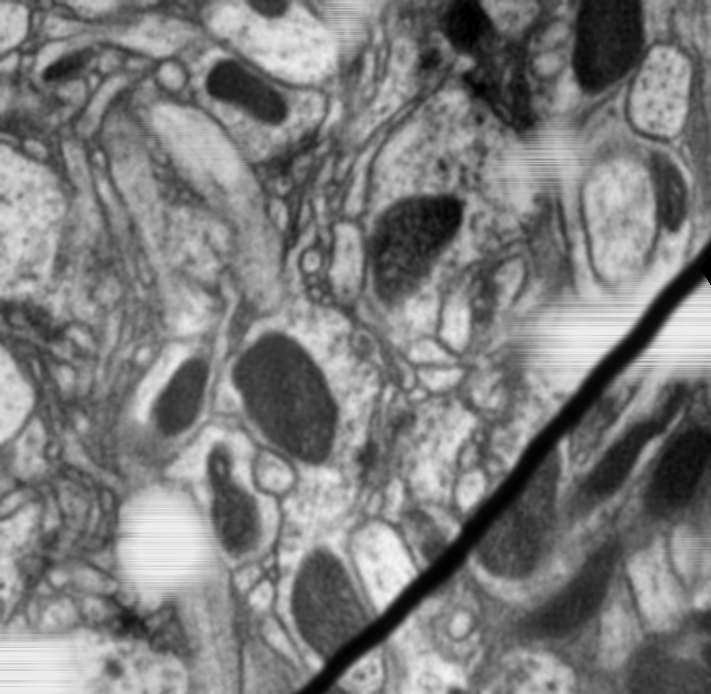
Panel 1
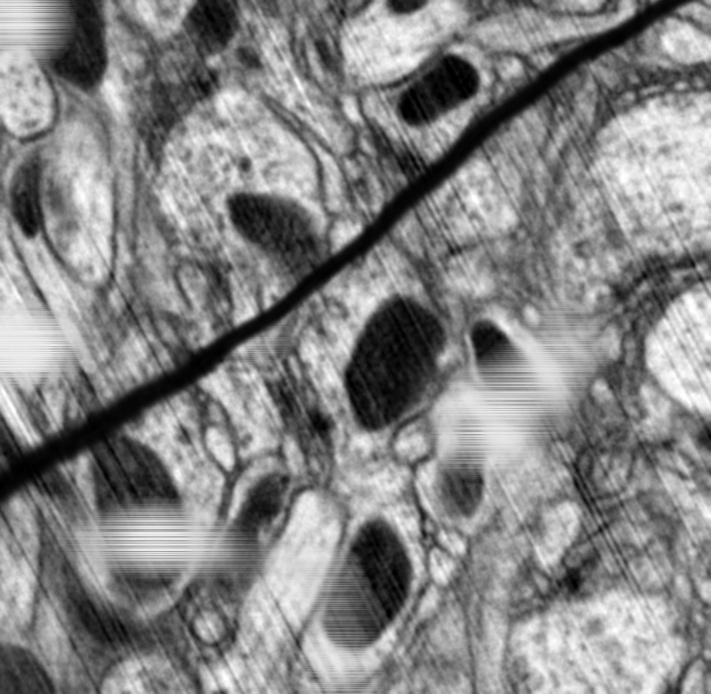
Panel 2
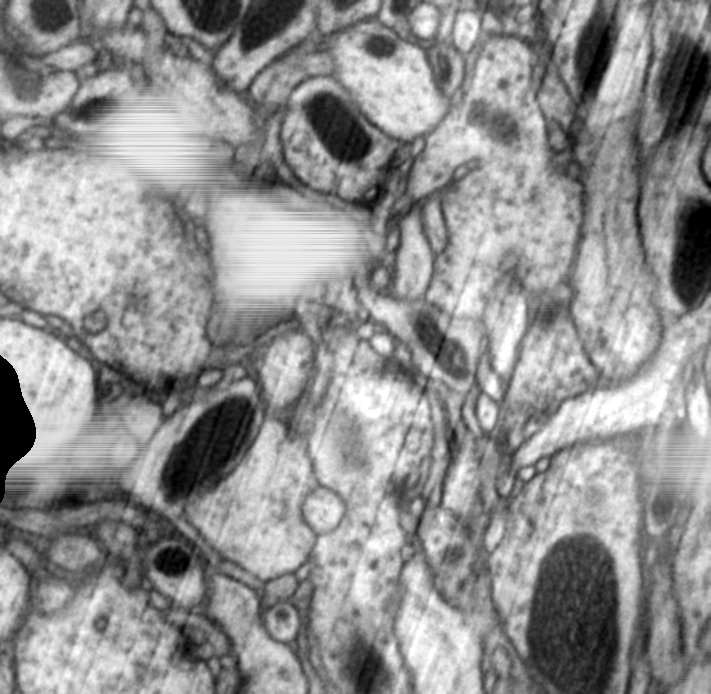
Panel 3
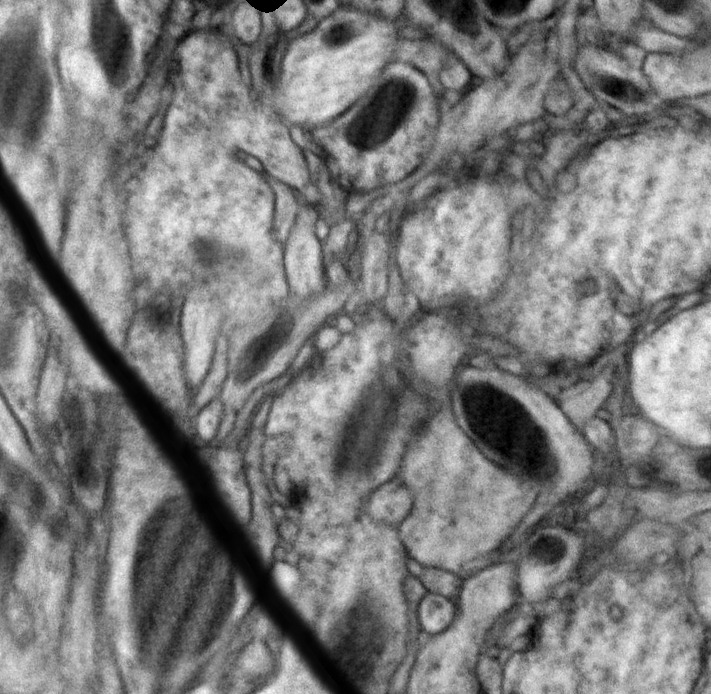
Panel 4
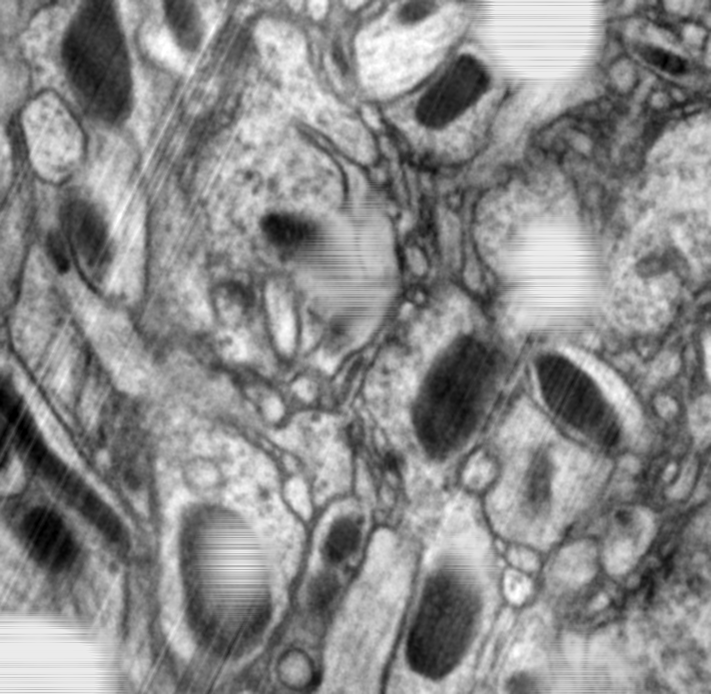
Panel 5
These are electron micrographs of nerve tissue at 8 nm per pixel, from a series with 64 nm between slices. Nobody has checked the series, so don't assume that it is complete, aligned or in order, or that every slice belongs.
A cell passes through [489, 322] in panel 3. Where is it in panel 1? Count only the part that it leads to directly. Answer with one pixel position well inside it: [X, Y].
[455, 328]

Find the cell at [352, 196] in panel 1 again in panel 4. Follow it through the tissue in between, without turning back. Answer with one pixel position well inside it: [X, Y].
[287, 208]

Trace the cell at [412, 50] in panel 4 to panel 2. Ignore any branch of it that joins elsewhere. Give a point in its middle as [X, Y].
[518, 32]

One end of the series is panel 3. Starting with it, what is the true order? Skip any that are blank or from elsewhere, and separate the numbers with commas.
3, 4, 5, 2, 1

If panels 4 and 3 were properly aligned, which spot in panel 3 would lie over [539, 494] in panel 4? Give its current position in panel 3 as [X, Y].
[181, 507]

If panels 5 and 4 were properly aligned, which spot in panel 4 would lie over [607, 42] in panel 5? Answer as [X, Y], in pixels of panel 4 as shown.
[544, 63]

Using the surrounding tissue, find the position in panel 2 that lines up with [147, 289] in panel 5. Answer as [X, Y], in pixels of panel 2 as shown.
[114, 264]

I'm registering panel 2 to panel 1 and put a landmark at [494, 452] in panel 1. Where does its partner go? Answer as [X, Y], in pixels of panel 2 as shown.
[190, 410]

